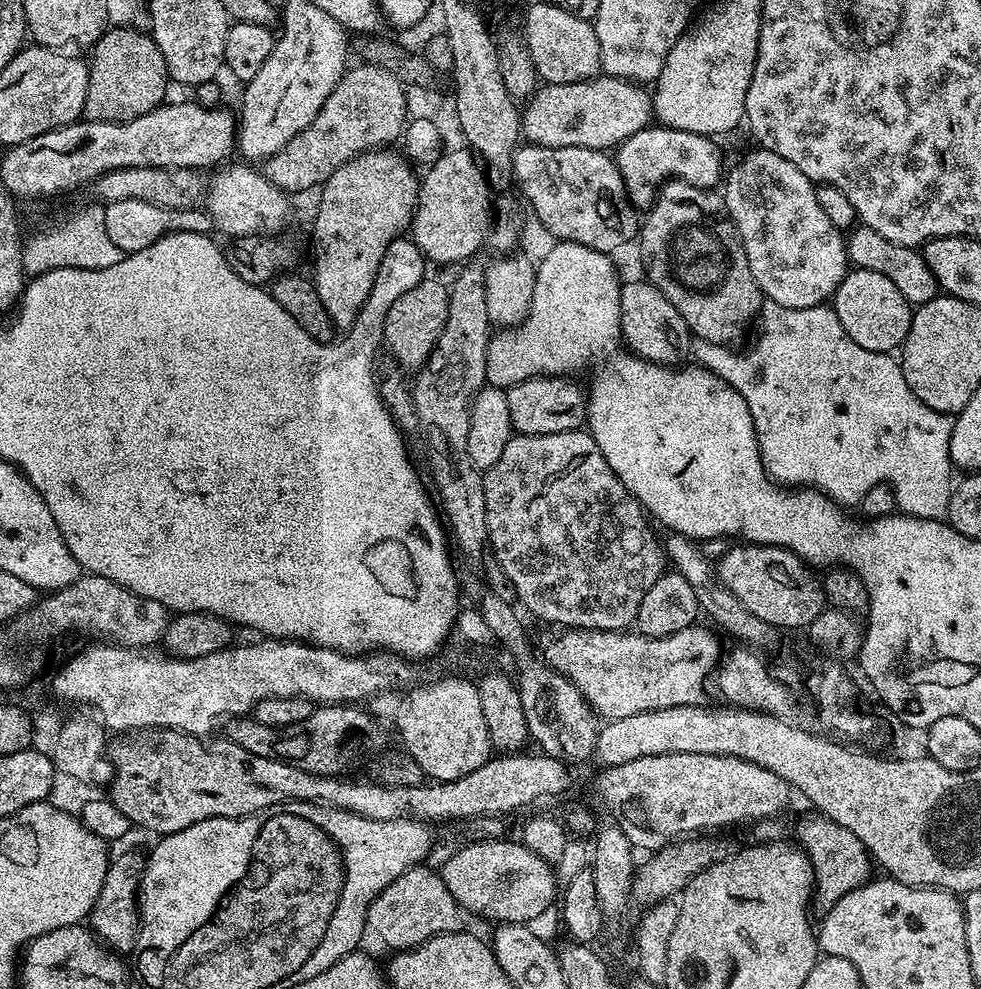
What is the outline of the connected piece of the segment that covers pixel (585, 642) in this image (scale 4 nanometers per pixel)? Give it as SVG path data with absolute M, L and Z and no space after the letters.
M693 626L686 630L678 630L678 634L670 634L669 636L642 636L636 630L621 630L618 632L597 632L591 628L570 628L561 631L561 636L556 636L544 648L543 663L552 668L555 672L560 673L568 679L577 690L579 690L588 703L589 709L597 717L604 716L605 721L621 720L622 718L630 718L630 714L638 714L639 712L649 712L650 710L662 710L666 706L686 706L687 704L701 703L704 696L704 679L711 677L715 673L721 659L720 640L708 628L700 628L701 626Z

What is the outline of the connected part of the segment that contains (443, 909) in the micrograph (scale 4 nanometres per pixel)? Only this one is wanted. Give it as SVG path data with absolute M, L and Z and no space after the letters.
M417 866L406 870L370 902L367 927L392 950L416 948L438 934L459 932L465 927L466 916L460 903L454 894L450 894L450 890L446 890L439 871L428 867Z

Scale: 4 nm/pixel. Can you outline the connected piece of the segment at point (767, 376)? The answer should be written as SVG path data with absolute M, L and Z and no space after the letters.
M764 302L760 305L760 314L754 321L754 332L756 328L756 341L749 346L745 352L740 352L736 356L736 348L722 344L707 344L704 340L693 339L691 359L699 367L708 368L715 376L722 378L742 398L746 398L746 406L750 406L750 418L754 422L754 434L758 438L758 450L764 463L764 470L771 479L781 486L807 486L815 488L818 492L823 492L830 499L836 501L841 506L859 505L860 499L875 484L886 484L892 489L896 499L897 509L905 516L922 518L923 520L944 520L948 514L950 506L950 494L954 487L954 465L950 458L950 438L952 437L953 417L946 412L930 410L910 386L906 386L906 378L900 369L899 359L895 355L887 352L875 352L865 350L863 346L858 346L850 334L838 322L836 309L831 306L819 304L813 308L791 308L790 306L778 306L771 302Z

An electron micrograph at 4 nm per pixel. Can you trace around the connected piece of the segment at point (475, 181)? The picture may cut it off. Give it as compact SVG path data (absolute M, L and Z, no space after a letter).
M468 148L445 151L433 164L427 165L416 196L416 212L412 215L410 237L420 248L424 259L433 264L463 265L476 251L485 247L494 219L494 193L481 161Z

